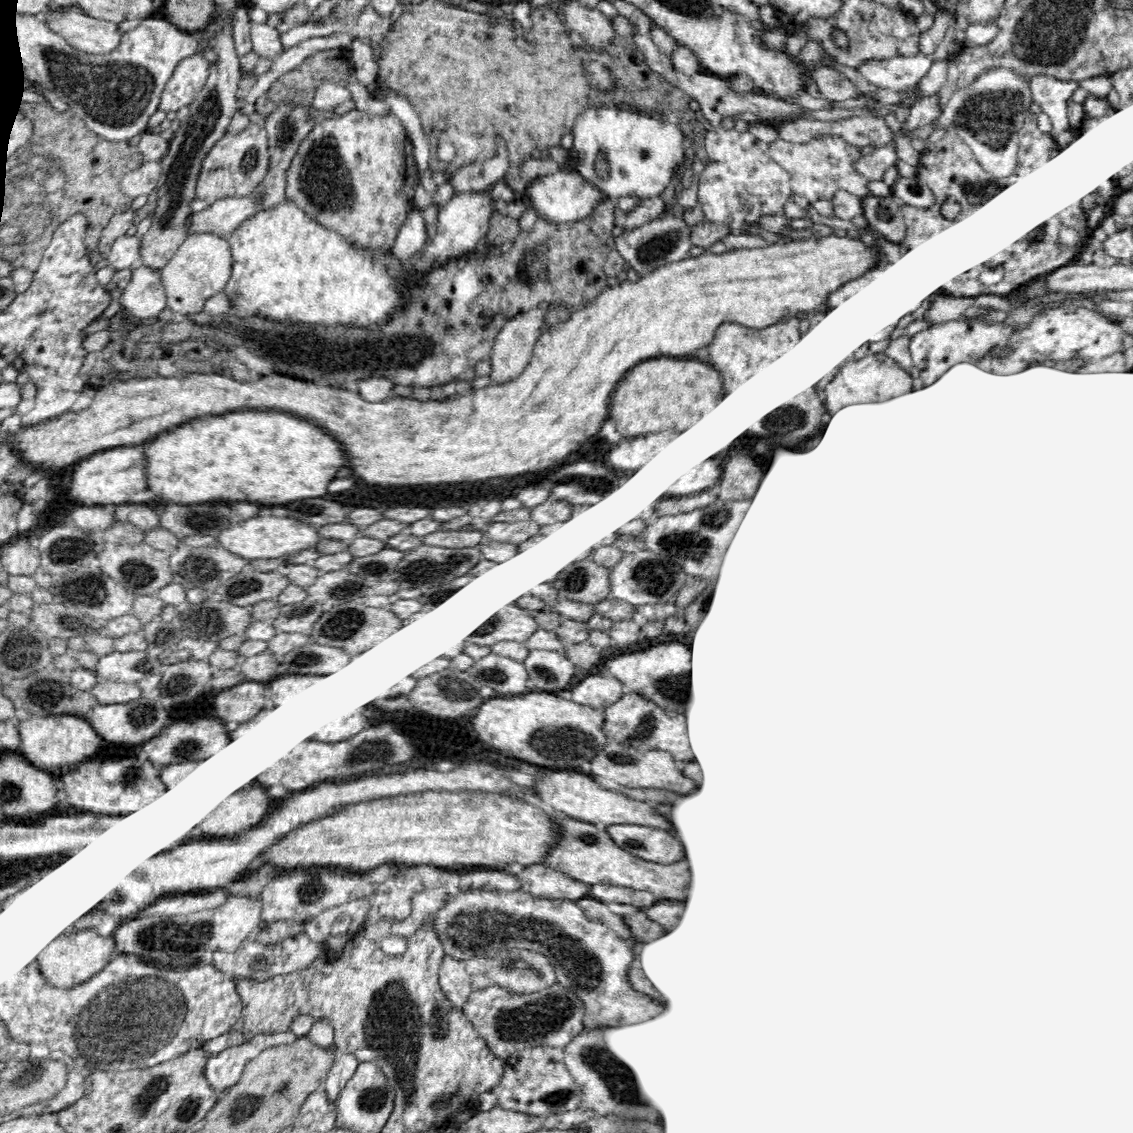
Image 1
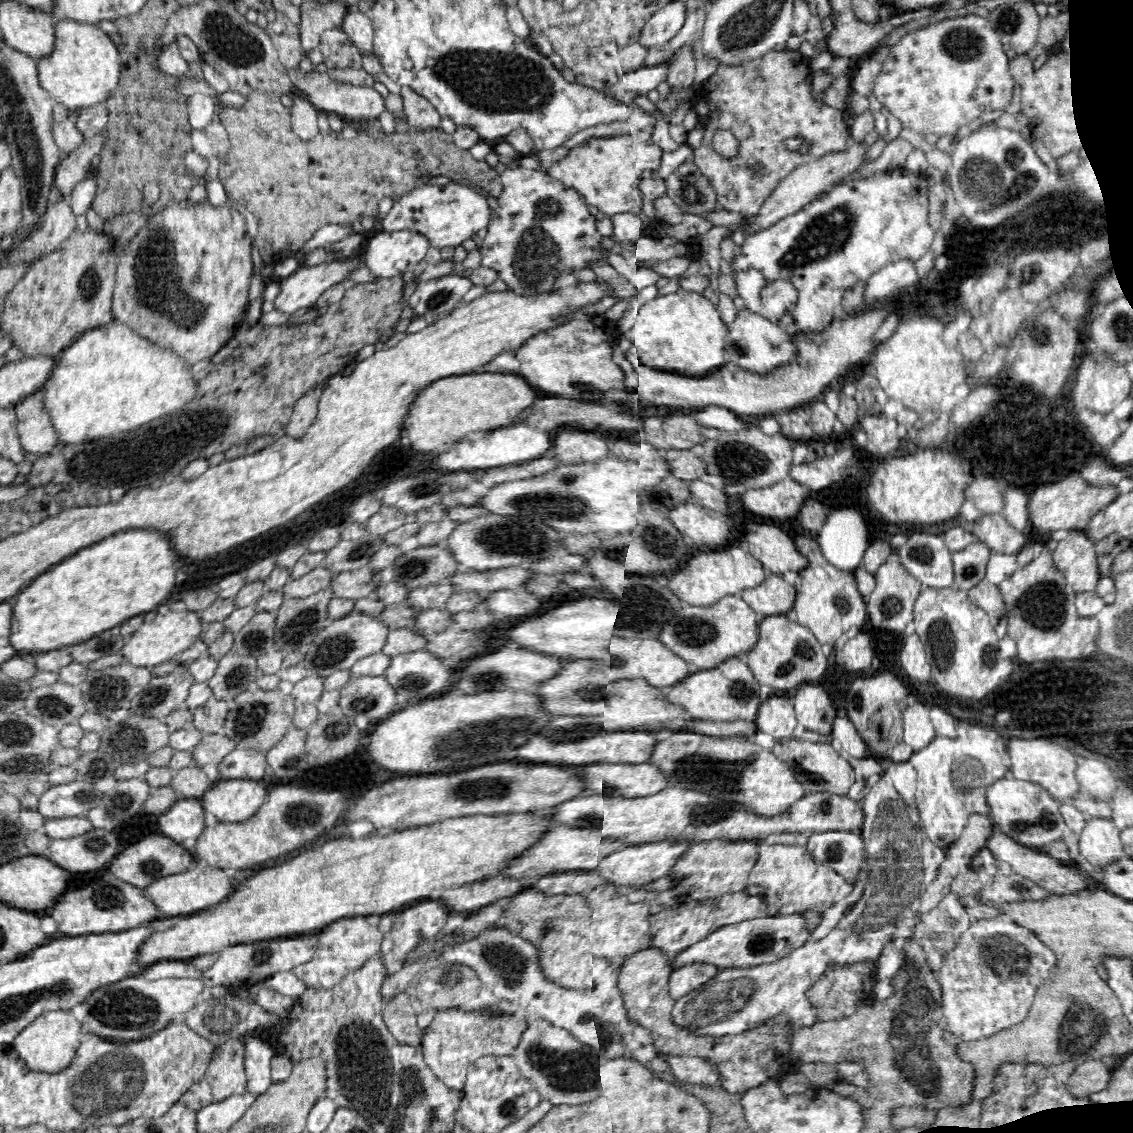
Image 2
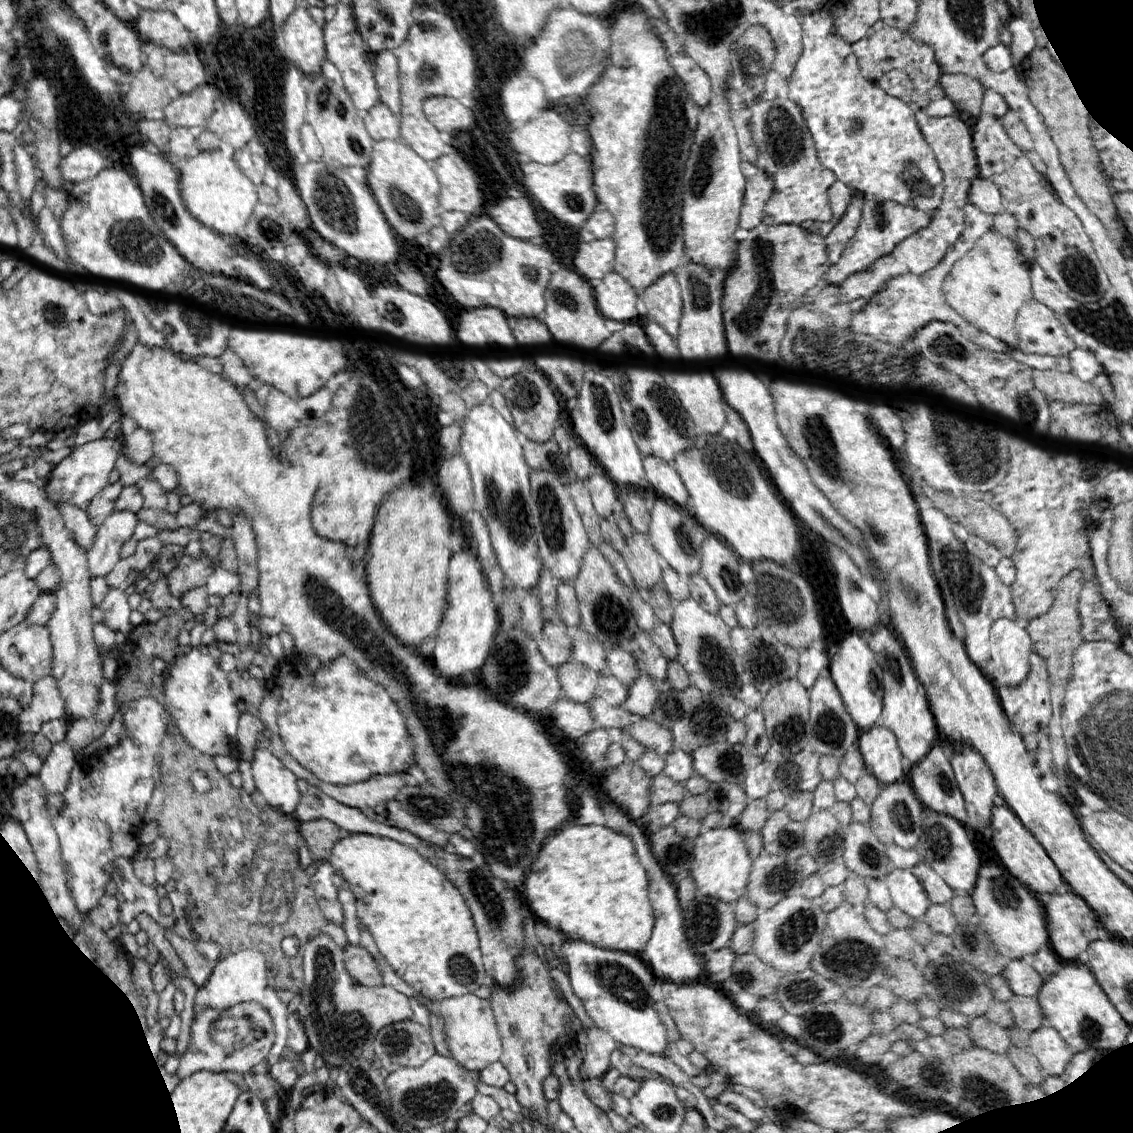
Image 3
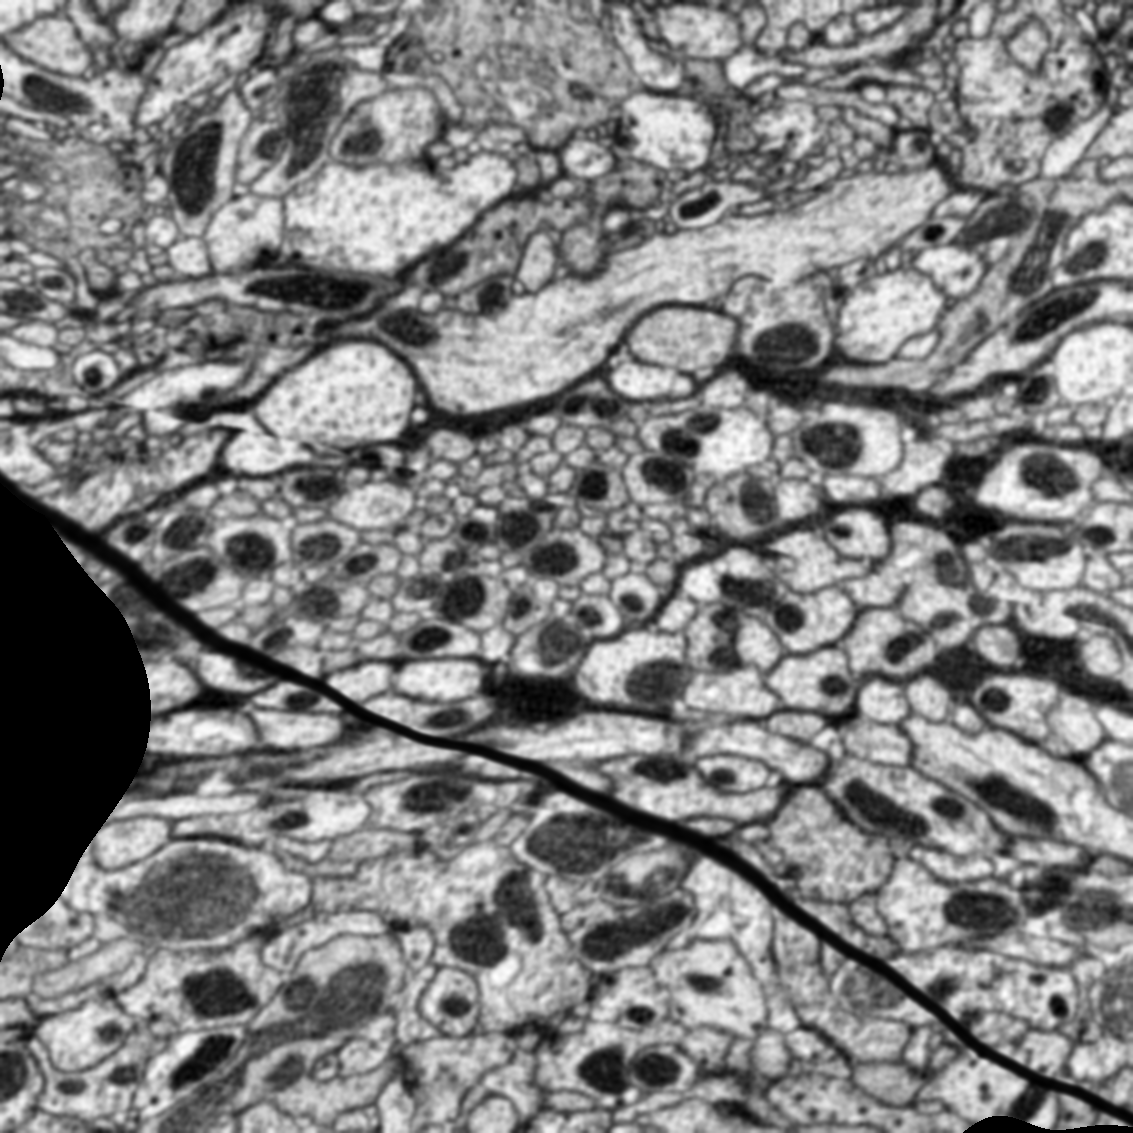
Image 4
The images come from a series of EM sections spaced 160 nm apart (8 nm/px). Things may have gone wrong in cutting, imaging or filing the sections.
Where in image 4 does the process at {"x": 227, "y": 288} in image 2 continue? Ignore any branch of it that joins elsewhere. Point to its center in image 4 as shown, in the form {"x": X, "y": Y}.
{"x": 401, "y": 124}

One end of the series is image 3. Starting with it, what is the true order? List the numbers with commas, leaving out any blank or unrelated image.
3, 4, 1, 2

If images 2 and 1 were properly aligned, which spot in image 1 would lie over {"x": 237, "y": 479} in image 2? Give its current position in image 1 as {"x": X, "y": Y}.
{"x": 413, "y": 429}

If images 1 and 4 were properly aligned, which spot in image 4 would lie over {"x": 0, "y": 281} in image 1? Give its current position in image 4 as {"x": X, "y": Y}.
{"x": 48, "y": 277}

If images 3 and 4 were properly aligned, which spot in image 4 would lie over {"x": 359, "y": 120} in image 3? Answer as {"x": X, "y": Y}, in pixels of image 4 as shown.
{"x": 1093, "y": 547}

